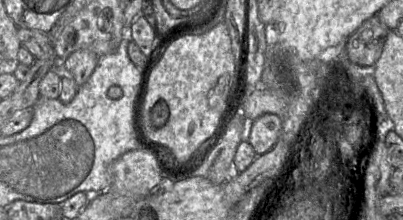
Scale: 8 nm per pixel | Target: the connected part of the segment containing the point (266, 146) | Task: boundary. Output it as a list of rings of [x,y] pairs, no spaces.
[[[268,113],[249,123],[245,139],[249,141],[257,155],[263,155],[277,143],[281,131],[282,119]]]

